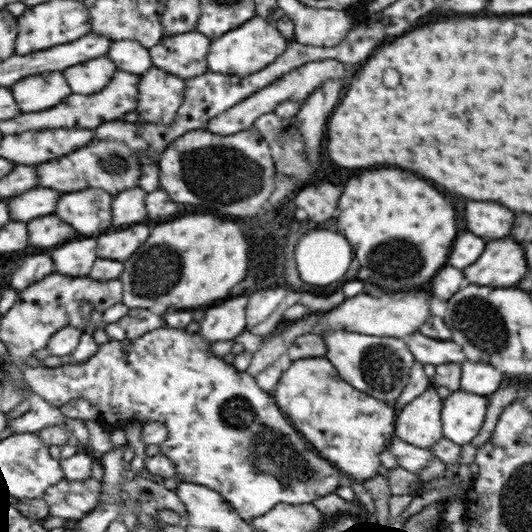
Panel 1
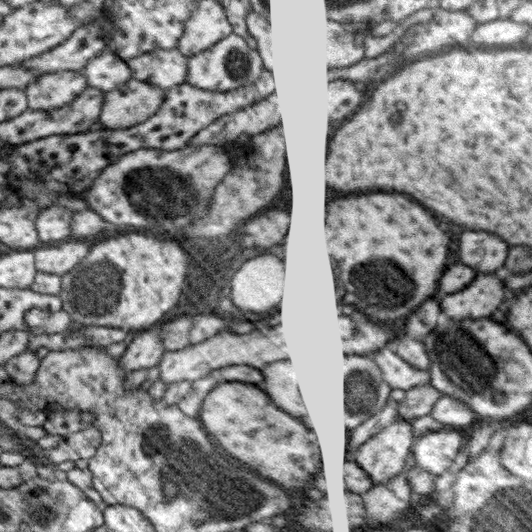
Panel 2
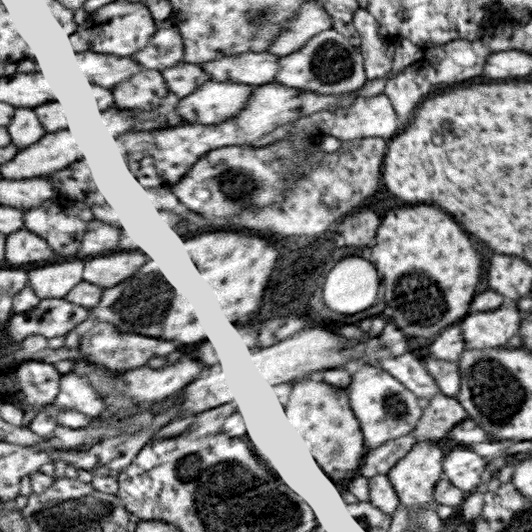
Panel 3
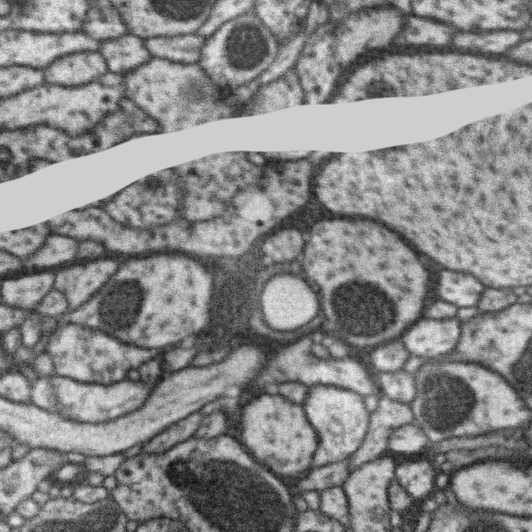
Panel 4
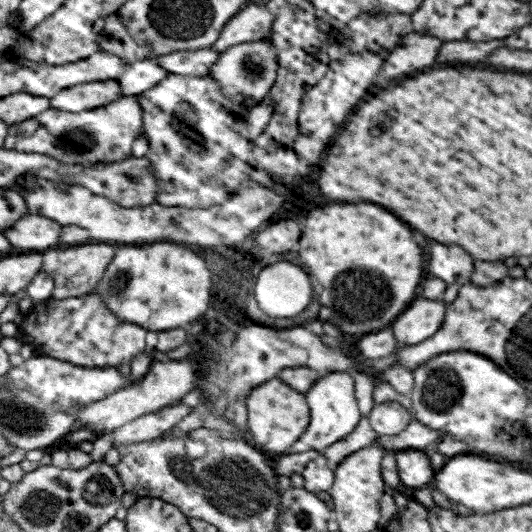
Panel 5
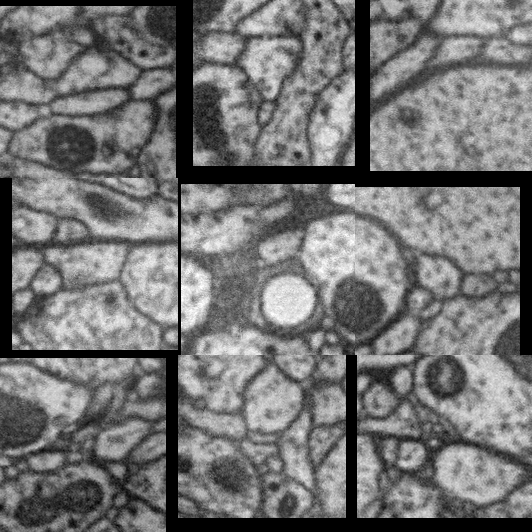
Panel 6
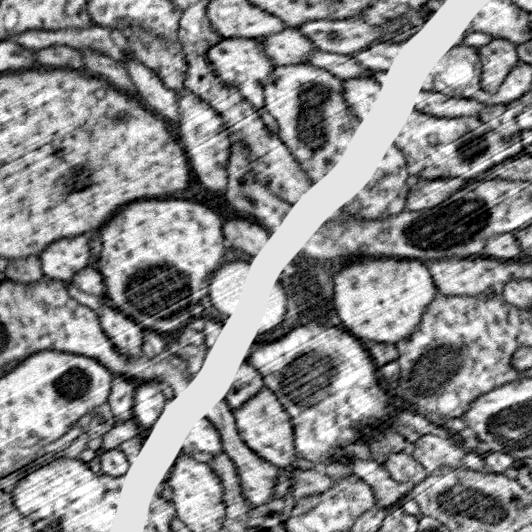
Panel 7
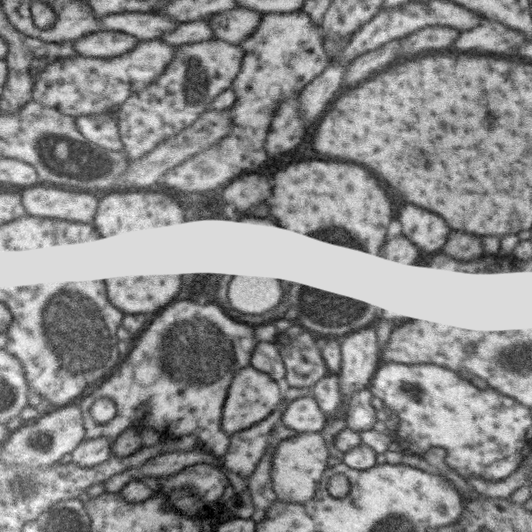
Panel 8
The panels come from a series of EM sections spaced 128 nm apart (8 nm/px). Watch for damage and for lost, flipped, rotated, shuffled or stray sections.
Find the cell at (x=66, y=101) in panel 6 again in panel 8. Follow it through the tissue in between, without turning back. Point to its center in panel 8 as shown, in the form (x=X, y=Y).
(x=101, y=45)

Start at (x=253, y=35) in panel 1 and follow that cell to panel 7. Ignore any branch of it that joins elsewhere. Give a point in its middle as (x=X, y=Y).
(x=242, y=63)

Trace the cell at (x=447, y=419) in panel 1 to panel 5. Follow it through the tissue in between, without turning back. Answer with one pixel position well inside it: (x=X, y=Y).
(x=413, y=467)

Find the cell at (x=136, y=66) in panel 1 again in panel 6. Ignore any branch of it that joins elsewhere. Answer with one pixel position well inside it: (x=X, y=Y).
(x=152, y=83)

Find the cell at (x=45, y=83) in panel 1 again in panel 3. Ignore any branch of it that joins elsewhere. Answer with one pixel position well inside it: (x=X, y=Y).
(x=54, y=115)

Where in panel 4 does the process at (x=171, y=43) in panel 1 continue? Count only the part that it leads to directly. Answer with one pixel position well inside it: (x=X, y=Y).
(x=186, y=48)

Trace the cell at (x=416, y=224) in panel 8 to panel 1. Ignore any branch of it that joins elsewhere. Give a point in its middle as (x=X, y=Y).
(x=487, y=220)

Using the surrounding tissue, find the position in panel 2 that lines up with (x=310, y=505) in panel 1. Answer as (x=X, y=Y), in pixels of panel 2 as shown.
(x=233, y=528)

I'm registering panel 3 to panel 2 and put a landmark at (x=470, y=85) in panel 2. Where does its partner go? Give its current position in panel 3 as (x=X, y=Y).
(x=502, y=111)

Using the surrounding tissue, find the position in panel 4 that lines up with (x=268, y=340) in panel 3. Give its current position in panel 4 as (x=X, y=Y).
(x=217, y=355)

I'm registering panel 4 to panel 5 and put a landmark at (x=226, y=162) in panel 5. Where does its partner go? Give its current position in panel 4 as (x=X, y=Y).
(x=229, y=175)

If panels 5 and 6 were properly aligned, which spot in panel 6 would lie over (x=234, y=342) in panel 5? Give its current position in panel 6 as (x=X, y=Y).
(x=237, y=348)

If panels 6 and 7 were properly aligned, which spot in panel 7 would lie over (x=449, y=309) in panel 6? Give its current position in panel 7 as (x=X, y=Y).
(x=55, y=290)

